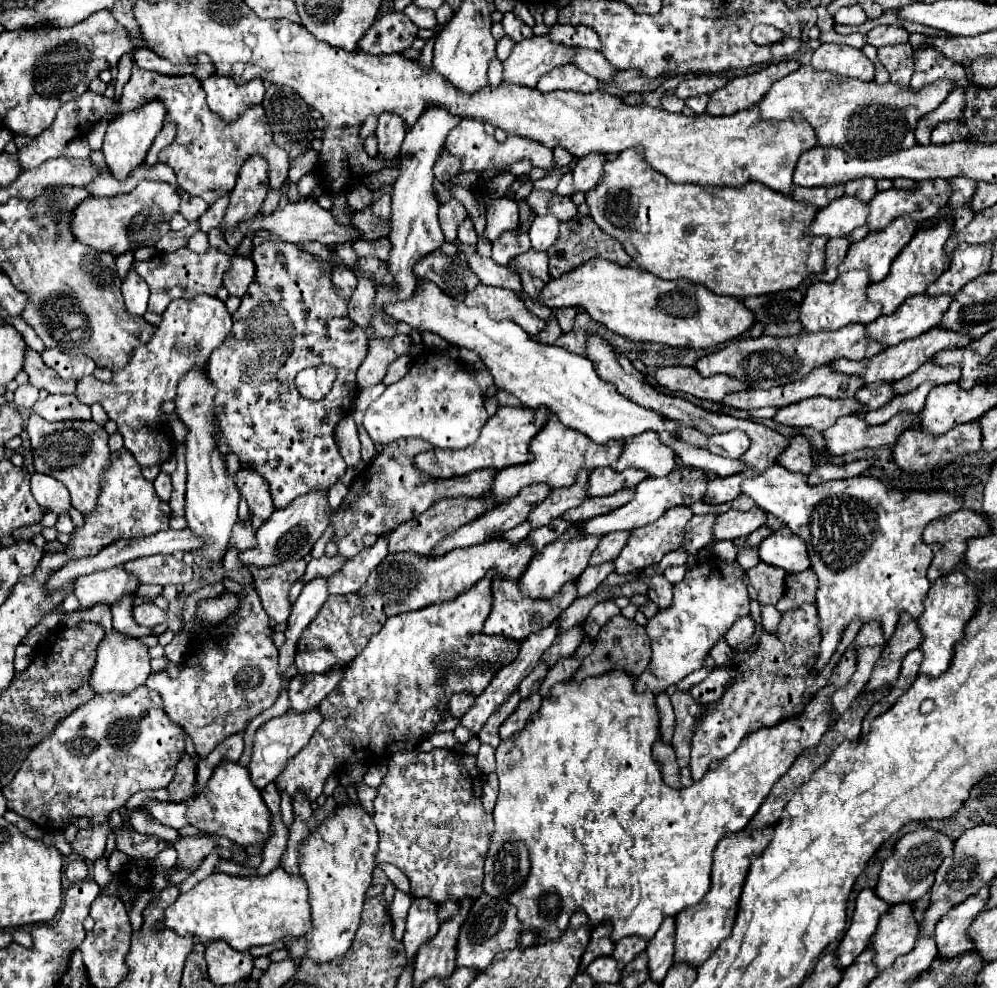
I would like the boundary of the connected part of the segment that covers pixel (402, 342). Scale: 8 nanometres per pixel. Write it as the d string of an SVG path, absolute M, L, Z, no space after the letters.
M397 334L395 340L391 340L391 344L383 344L383 340L371 340L371 336L367 336L367 340L369 340L369 354L357 372L359 388L379 384L387 372L389 362L393 362L401 354L409 354L411 346L409 336L405 334Z

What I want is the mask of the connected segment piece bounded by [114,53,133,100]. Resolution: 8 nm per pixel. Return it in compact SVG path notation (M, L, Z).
M131 53L129 54L124 54L119 61L117 65L117 78L115 80L115 100L119 100L122 90L126 82L129 80L130 75L131 75L131 69L132 69L132 55Z

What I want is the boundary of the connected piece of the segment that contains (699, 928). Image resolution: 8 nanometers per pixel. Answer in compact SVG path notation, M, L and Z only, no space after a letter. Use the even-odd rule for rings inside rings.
M773 826L757 830L757 832L735 832L719 840L713 854L713 872L711 872L711 890L707 896L695 904L695 908L685 908L679 912L677 920L677 940L675 940L675 962L689 962L693 966L703 964L719 944L731 934L737 916L737 902L741 896L741 888L749 870L749 864L755 856L763 852L773 834Z

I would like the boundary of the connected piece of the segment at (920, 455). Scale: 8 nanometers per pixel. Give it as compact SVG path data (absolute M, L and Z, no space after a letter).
M967 422L967 424L961 424L961 426L955 426L953 430L941 434L941 436L935 436L935 434L929 434L929 432L923 432L919 428L909 428L905 430L895 448L893 448L893 458L895 462L899 464L899 468L903 470L911 470L911 472L927 472L927 470L933 470L933 468L939 468L939 466L945 466L949 464L953 458L957 456L963 456L963 454L971 454L971 452L977 452L981 448L981 426L979 422Z

